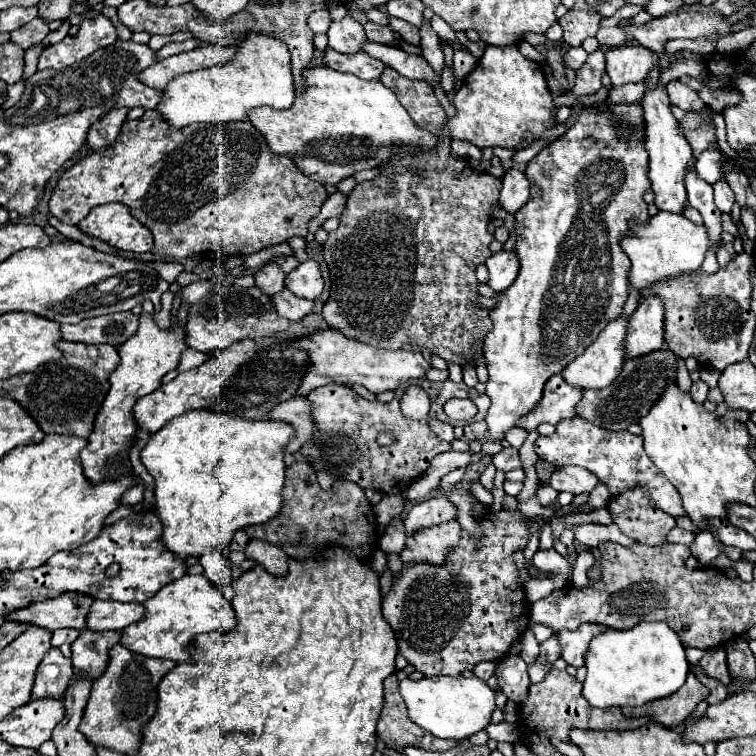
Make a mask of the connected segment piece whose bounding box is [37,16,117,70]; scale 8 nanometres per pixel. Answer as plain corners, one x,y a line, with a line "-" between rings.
97,16
81,22
77,36
65,36
61,42
43,48
39,56
39,68
55,68
61,70
73,62
83,60
95,50
113,44
117,40
117,30
109,18

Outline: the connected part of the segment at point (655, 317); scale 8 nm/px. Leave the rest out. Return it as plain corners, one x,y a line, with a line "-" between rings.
645,296
639,308
631,316
629,334
625,340
625,358
643,356
651,350
659,350
665,344
663,338
665,306
663,300
655,296

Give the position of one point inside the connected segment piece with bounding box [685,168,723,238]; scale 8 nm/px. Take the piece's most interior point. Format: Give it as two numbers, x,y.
700,194

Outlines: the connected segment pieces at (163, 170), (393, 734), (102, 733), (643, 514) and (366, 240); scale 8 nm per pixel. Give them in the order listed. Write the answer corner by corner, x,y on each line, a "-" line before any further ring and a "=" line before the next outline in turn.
145,110
141,118
121,126
121,136
111,148
87,154
61,174
51,194
49,210
63,224
79,224
91,208
107,202
123,202
131,208
133,216
151,230
155,238
151,252
155,256
185,258
209,250
235,256
283,244
291,236
307,236
307,224
321,212
327,196
325,186
301,174
293,158
273,154
263,134
259,134
249,120
197,124
173,130
157,110
=
391,674
385,680
385,704
377,722
377,736
391,749
403,752
409,746
444,752
458,743
452,739
433,738
415,722
409,722
407,706
399,694
399,680
=
115,644
109,652
109,666
99,680
93,682
89,702
85,706
79,730
95,746
107,746
121,754
135,754
141,744
141,728
155,714
157,684
159,680
177,664
169,660
145,658
125,650
125,646
=
633,488
617,498
611,498
609,510
613,522
627,536
649,546
665,542
667,532
675,526
675,518
653,508
641,488
=
387,68
381,78
379,78
385,86
393,88
397,92
397,98
399,102
405,106
405,110
409,112
409,116
415,120
415,124
419,124
421,128
427,128
427,130
433,130
435,134
441,136
441,144
431,150
431,152
415,152
415,154
405,154
403,150
397,152
397,156
393,156
387,164
381,166
381,178
375,178
371,182
361,182
353,188
353,192
349,194
349,200
347,200
347,206
345,206
345,212
341,214
341,224
335,232
329,232
329,238
327,242
323,244
323,256
325,256
325,262
329,264
329,270
331,270
331,296
329,300
325,302
323,306
323,318
327,320
327,324
339,332
343,332
345,336
349,338
357,338
361,342
367,342
371,346
377,346
377,348
403,348
407,344
417,344
417,346
425,346
429,348
433,354
439,354
441,358
445,358
447,362
455,362
455,364
465,364
465,362
471,362
475,364
475,350
473,350
473,342
475,338
483,338
489,328
491,328
491,318
489,318
489,310
487,308
479,308
479,306
473,306
473,300
479,296
477,292
477,278
475,278
475,266
483,264
489,256
491,256
491,250
489,250
489,244
495,240
493,234
489,232
489,224
493,220
493,206
499,204
499,190
501,190
501,180
489,176
489,174
479,174
471,168
469,160
461,160
457,156
451,154
451,140
449,136
445,134
443,130
443,124
447,122
447,114
445,114
445,108
439,104
439,100
435,98
433,94
433,88
423,82
423,80
407,80
403,78
401,74
397,74
395,70

